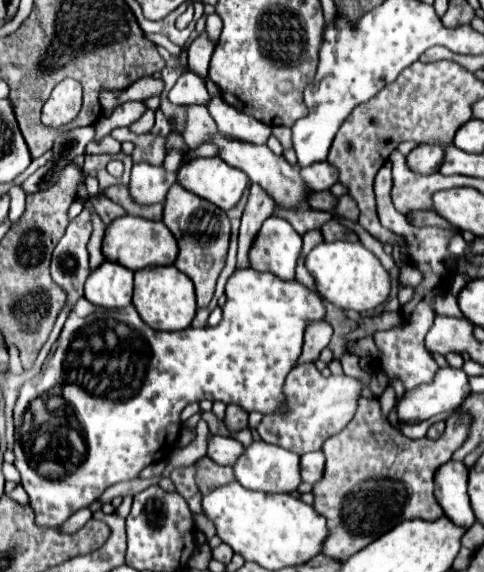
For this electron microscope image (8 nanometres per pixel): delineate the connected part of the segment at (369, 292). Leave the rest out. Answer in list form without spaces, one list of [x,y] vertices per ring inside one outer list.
[[[348,240],[320,242],[306,256],[306,268],[314,276],[320,296],[338,308],[372,312],[386,302],[390,292],[388,272],[382,268],[380,260],[362,246],[362,242],[348,242]]]

